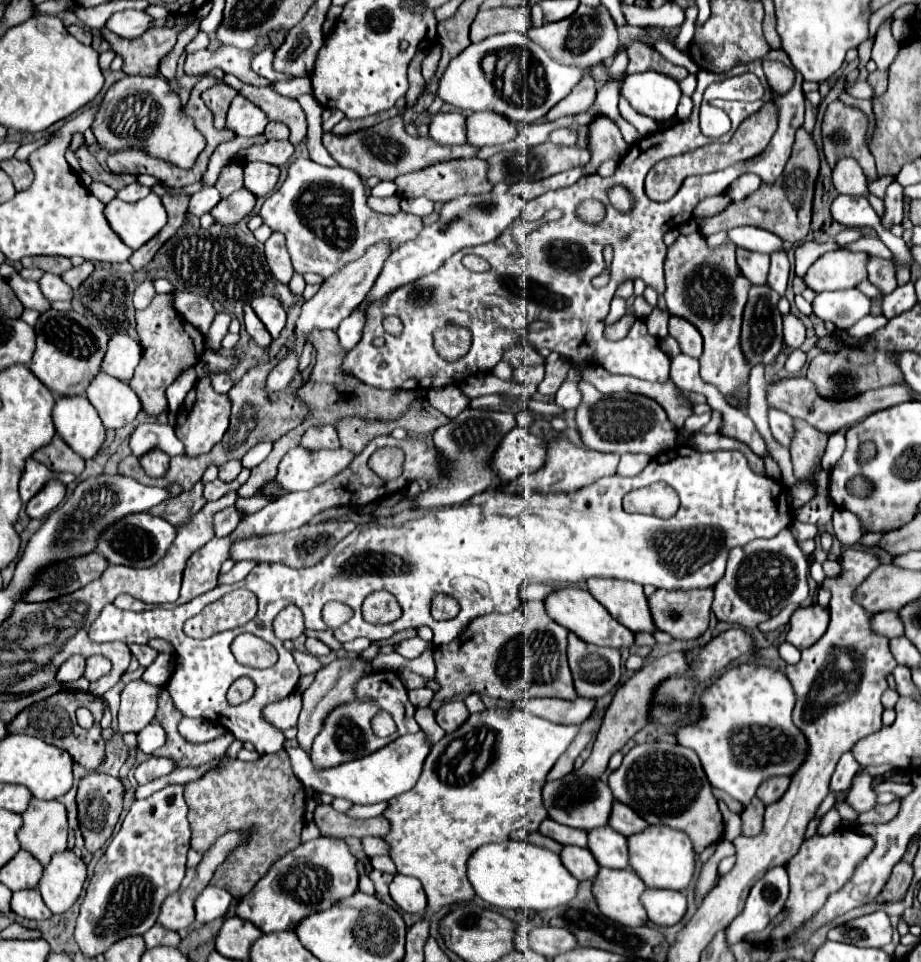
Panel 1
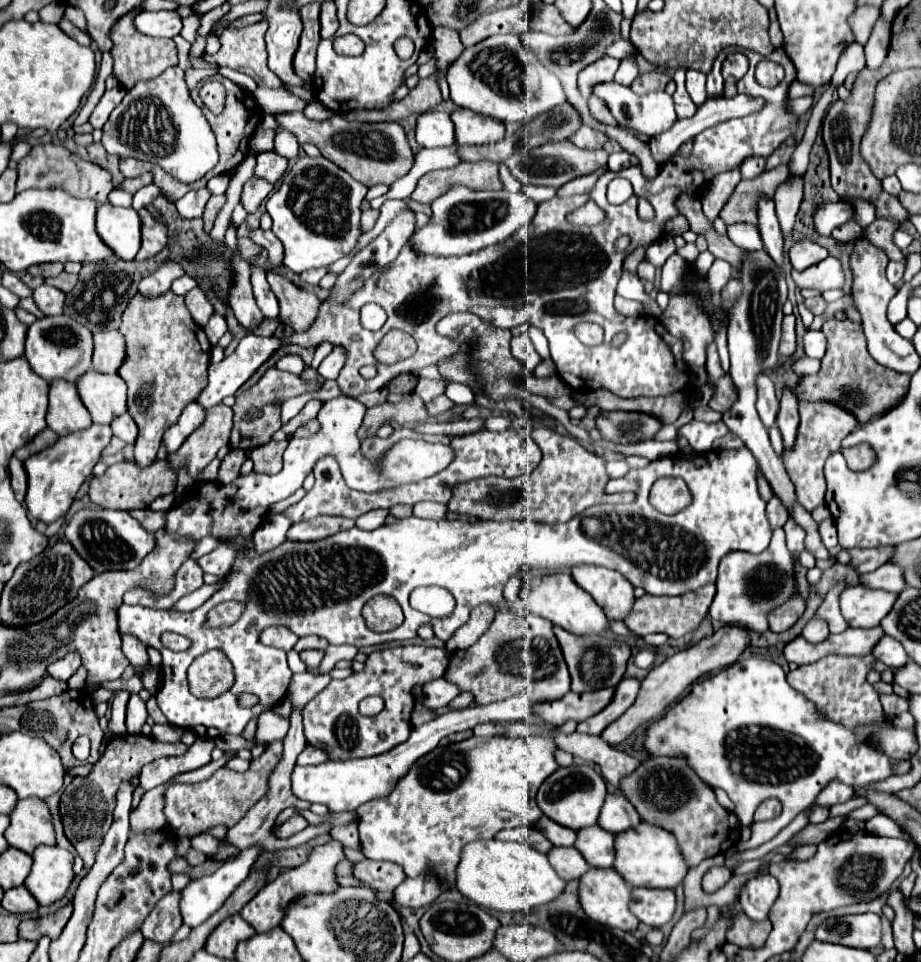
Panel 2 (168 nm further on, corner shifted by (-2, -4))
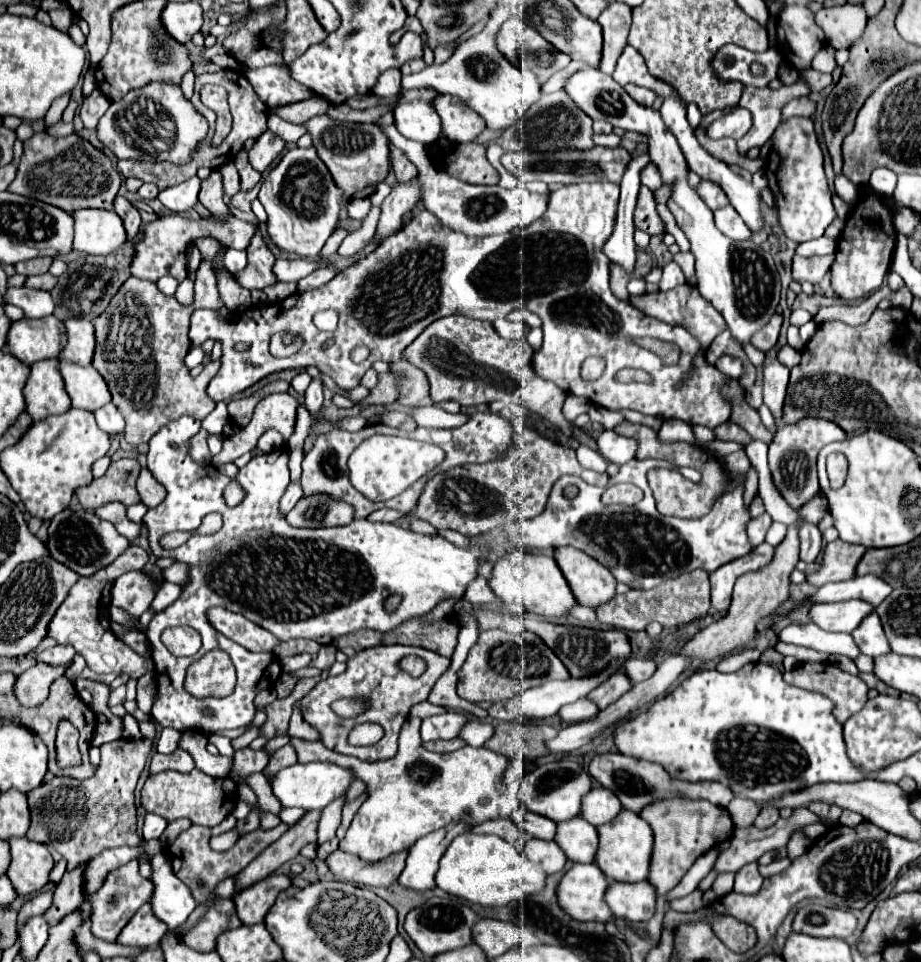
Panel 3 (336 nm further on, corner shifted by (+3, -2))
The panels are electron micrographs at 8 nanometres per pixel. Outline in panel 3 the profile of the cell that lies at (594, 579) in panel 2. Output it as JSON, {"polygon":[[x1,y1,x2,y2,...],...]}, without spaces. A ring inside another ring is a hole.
{"polygon":[[559,547,555,561,581,605,595,609,613,599,617,587,613,573,587,553,575,547]]}

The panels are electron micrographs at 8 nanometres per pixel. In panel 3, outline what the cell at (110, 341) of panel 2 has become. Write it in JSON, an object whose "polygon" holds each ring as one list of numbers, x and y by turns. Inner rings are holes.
{"polygon":[[69,319,65,321,69,341,61,353,61,359,67,359,77,365,91,365,95,353,95,337,93,337,93,323,87,319]]}

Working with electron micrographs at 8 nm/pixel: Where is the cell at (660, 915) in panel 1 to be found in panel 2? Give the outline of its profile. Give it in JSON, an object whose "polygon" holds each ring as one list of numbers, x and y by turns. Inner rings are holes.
{"polygon":[[634,889,630,901,630,913,638,921,650,927,662,927,668,923,676,909,676,897,672,889]]}

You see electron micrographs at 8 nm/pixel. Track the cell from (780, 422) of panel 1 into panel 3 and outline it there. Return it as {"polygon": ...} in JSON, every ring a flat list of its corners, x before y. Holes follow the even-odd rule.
{"polygon":[[723,355,723,357,715,363,715,367,717,367,723,375,727,375,727,377,731,377,731,379,737,379,737,381,745,375,745,365,741,363,741,359,737,359,737,357,733,357,733,355]]}

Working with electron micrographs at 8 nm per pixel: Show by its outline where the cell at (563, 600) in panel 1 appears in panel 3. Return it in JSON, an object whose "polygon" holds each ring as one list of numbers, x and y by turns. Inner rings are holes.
{"polygon":[[515,549,499,559,493,565,493,577,489,579,489,585,501,601,523,605,529,613,541,617,565,617,577,605,577,599,571,595,569,585,555,559,541,553,533,555,525,549]]}

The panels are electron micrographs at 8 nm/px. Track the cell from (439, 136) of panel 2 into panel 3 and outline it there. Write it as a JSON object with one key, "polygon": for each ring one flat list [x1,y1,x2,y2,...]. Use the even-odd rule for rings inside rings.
{"polygon":[[427,101,403,103,395,109,395,127,407,139,419,141,423,145,433,145,441,137,441,119,437,111]]}

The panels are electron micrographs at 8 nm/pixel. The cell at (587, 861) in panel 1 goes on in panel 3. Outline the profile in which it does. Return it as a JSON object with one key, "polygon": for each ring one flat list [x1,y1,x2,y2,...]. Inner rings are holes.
{"polygon":[[529,839,525,843,525,853,529,855,531,861,539,863,545,869,545,873,549,873,549,875,563,871,565,863,567,863,563,849,555,841]]}

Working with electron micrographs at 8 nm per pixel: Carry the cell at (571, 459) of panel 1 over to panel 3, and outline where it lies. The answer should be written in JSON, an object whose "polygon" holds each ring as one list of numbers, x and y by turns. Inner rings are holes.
{"polygon":[[516,417,511,420,515,445,505,457,483,465,461,465,445,473,437,473,425,485,413,515,429,521,435,529,455,529,463,535,479,535,513,519,533,519,541,515,555,481,563,475,577,475,591,485,607,485,607,475,579,465,575,449,543,439,531,428,518,430,517,420]]}

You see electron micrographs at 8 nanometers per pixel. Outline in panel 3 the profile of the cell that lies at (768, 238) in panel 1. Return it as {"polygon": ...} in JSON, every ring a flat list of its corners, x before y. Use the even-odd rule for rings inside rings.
{"polygon":[[727,205,725,209,715,211,715,225,725,237,735,239,735,241,751,239,751,235,753,235,749,231,749,227,745,225,745,221,741,221,741,217,735,213,735,209,731,205]]}

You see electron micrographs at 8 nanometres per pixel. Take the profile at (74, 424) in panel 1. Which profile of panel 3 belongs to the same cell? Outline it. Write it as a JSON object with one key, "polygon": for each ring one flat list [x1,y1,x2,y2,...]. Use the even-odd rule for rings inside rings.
{"polygon":[[57,361,33,363,29,381,23,391,27,413,33,417,33,421,43,421,49,415,61,415,71,409]]}

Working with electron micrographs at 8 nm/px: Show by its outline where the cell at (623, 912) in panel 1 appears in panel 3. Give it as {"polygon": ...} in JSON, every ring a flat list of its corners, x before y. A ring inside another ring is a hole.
{"polygon":[[575,863,561,879,557,899,563,911,577,921,609,921,613,917,609,905,605,905,605,893,611,881,601,873,597,865]]}

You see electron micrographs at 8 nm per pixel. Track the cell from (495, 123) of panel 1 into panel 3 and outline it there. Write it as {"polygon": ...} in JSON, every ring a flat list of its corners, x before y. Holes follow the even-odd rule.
{"polygon":[[439,95,433,101,433,107,441,117,443,135,455,143,475,141,481,131,485,131,485,121,453,95]]}

